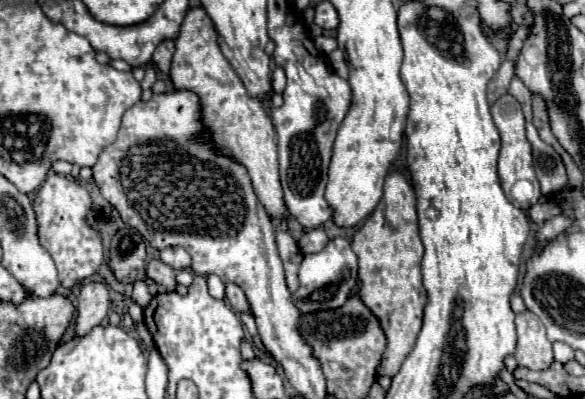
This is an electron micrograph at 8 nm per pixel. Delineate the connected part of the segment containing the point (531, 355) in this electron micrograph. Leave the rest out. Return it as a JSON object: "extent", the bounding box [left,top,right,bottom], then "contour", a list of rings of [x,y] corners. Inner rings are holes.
{"extent":[516,311,554,371],"contour":[[[526,311],[516,315],[516,331],[518,331],[518,347],[516,347],[516,361],[520,367],[528,367],[532,371],[548,369],[554,361],[552,343],[546,339],[546,329],[542,321]]]}

